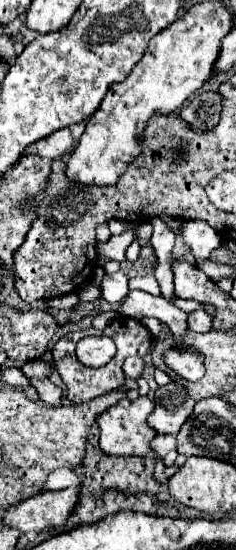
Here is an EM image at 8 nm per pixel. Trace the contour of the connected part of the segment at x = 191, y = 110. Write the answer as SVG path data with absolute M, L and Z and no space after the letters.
M202 92L198 96L194 96L194 100L190 100L182 110L180 110L180 118L190 124L192 130L202 132L202 130L212 130L214 124L218 124L220 120L220 94L218 92Z

